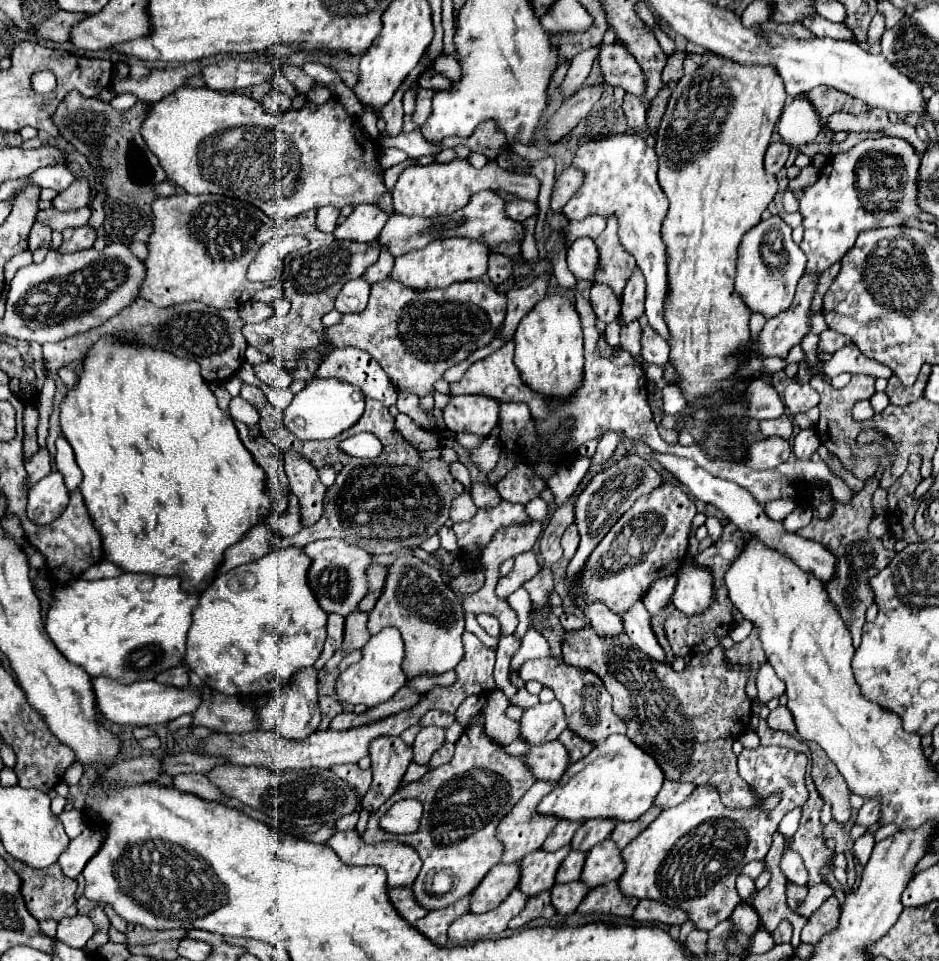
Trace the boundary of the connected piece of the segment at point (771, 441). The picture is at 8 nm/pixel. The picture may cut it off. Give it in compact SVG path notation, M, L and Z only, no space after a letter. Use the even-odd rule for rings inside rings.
M767 437L763 441L755 441L747 447L747 461L745 465L761 471L761 469L775 469L777 465L785 463L791 455L789 441L781 437Z

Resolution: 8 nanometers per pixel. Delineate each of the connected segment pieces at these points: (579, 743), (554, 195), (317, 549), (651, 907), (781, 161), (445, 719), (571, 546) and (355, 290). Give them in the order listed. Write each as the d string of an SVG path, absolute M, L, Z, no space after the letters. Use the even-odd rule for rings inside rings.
M565 729L561 735L559 735L559 741L565 745L567 753L569 753L569 763L575 763L579 759L583 759L589 751L591 751L591 743L589 741L583 741L581 737L577 737L573 731Z
M567 167L559 177L555 177L555 185L551 191L551 209L561 211L563 205L573 197L583 181L583 173L579 169Z
M321 539L305 547L307 557L311 557L309 567L309 585L325 613L339 613L347 617L359 605L359 601L367 595L367 565L373 563L373 555L363 551L361 547L347 545L339 539Z
M643 899L637 903L635 913L633 913L635 921L641 923L665 923L665 925L683 925L687 921L687 913L683 913L681 909L671 909L667 905L661 905L657 901L651 899Z
M783 141L769 143L767 153L765 153L765 171L771 173L771 175L777 175L785 167L785 161L789 157L789 149L791 147Z
M429 709L429 711L421 717L419 725L421 725L421 727L425 727L425 725L437 725L437 727L447 729L453 721L455 721L455 715L453 715L453 713L445 713L445 711L439 711L439 709Z
M569 525L561 537L561 547L563 547L563 557L569 561L575 551L577 551L577 545L579 545L579 531L577 531L577 525Z
M365 277L351 279L349 285L345 285L337 299L335 299L335 309L339 313L359 313L365 309L367 299L369 299L371 285L365 281Z

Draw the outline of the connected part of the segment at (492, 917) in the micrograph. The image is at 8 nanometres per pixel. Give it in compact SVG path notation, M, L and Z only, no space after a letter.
M515 889L499 907L483 915L465 913L463 917L457 917L451 923L447 937L453 943L465 943L465 941L479 941L481 937L503 933L507 929L507 923L519 913L519 909L525 907L525 903L527 903L527 895L523 897L523 893Z

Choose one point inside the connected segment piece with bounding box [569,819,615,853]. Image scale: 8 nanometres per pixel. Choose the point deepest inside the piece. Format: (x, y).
(590, 833)

